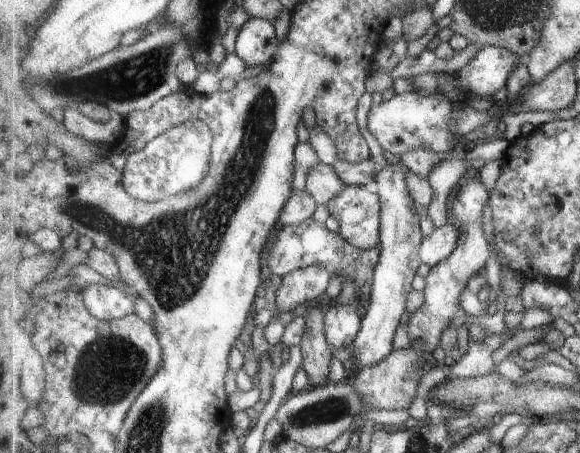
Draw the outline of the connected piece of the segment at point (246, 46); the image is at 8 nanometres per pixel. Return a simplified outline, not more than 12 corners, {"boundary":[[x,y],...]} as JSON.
{"boundary":[[251,17],[235,52],[249,66],[280,50],[275,22]]}

